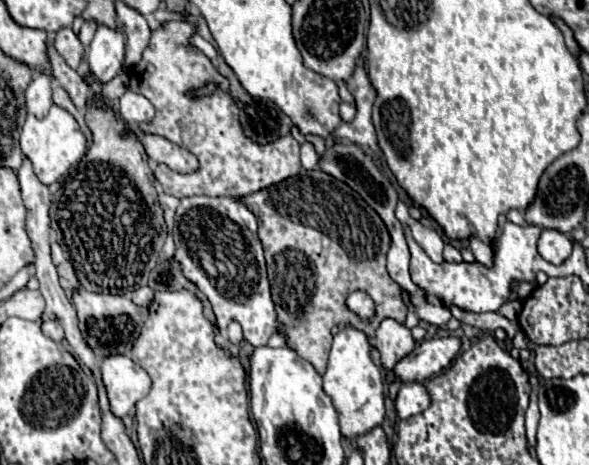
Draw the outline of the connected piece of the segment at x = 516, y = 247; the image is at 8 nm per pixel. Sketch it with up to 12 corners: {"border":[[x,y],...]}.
{"border":[[506,221],[494,263],[434,263],[404,229],[410,277],[464,311],[498,311],[512,281],[562,277],[540,227]]}

